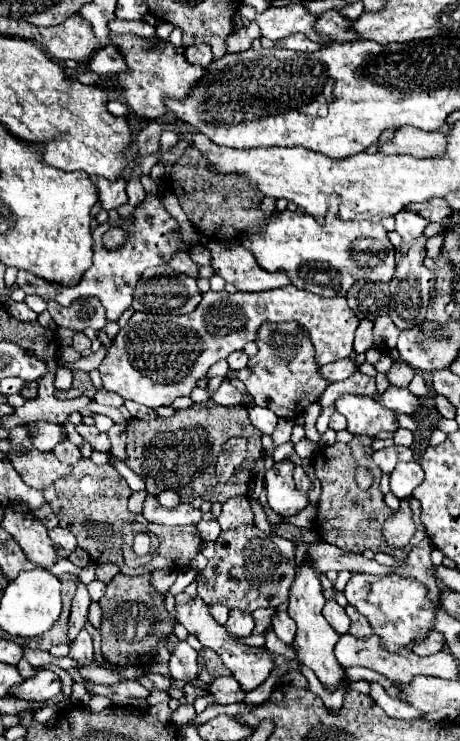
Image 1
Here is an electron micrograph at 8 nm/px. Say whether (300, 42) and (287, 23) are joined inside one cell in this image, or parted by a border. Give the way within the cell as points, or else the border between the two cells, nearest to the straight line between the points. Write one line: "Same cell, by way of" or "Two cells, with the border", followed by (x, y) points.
Two cells, with the border (260, 37), (277, 41), (293, 34), (303, 33), (307, 38), (322, 45)

